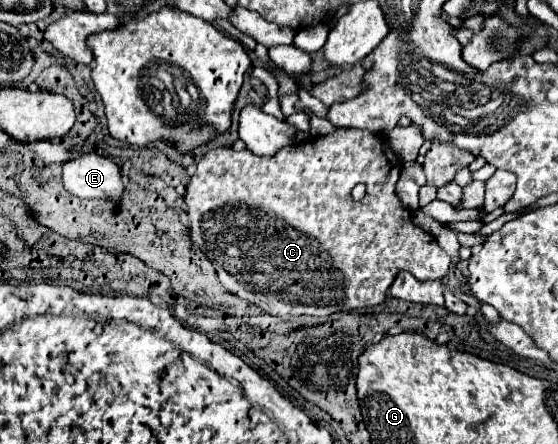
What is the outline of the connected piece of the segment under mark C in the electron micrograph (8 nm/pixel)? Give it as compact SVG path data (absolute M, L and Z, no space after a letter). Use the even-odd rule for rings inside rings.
M337 129L335 133L325 135L325 137L313 137L313 139L309 139L305 143L283 147L271 157L255 155L249 149L235 151L231 147L219 147L219 149L213 149L213 151L209 151L207 155L203 155L199 159L197 169L191 175L189 185L185 187L183 201L187 205L189 239L213 263L221 285L229 293L233 293L233 295L249 301L249 303L255 303L265 313L277 315L281 319L289 319L291 315L325 317L325 315L331 315L331 313L337 313L337 311L373 307L373 305L379 305L379 303L383 303L387 299L387 289L391 287L391 281L395 279L395 275L399 271L409 271L419 281L429 281L429 279L443 279L447 275L447 271L449 271L449 265L451 265L451 257L437 245L435 237L431 233L423 231L421 227L417 227L413 223L413 211L401 205L401 201L399 201L399 197L395 193L395 185L399 181L399 173L401 173L401 159L395 153L391 153L389 143L383 137L379 137L379 135L371 135L367 131L357 131L357 129ZM357 183L365 183L367 185L367 193L365 193L365 197L361 201L353 201L351 199L351 189Z

